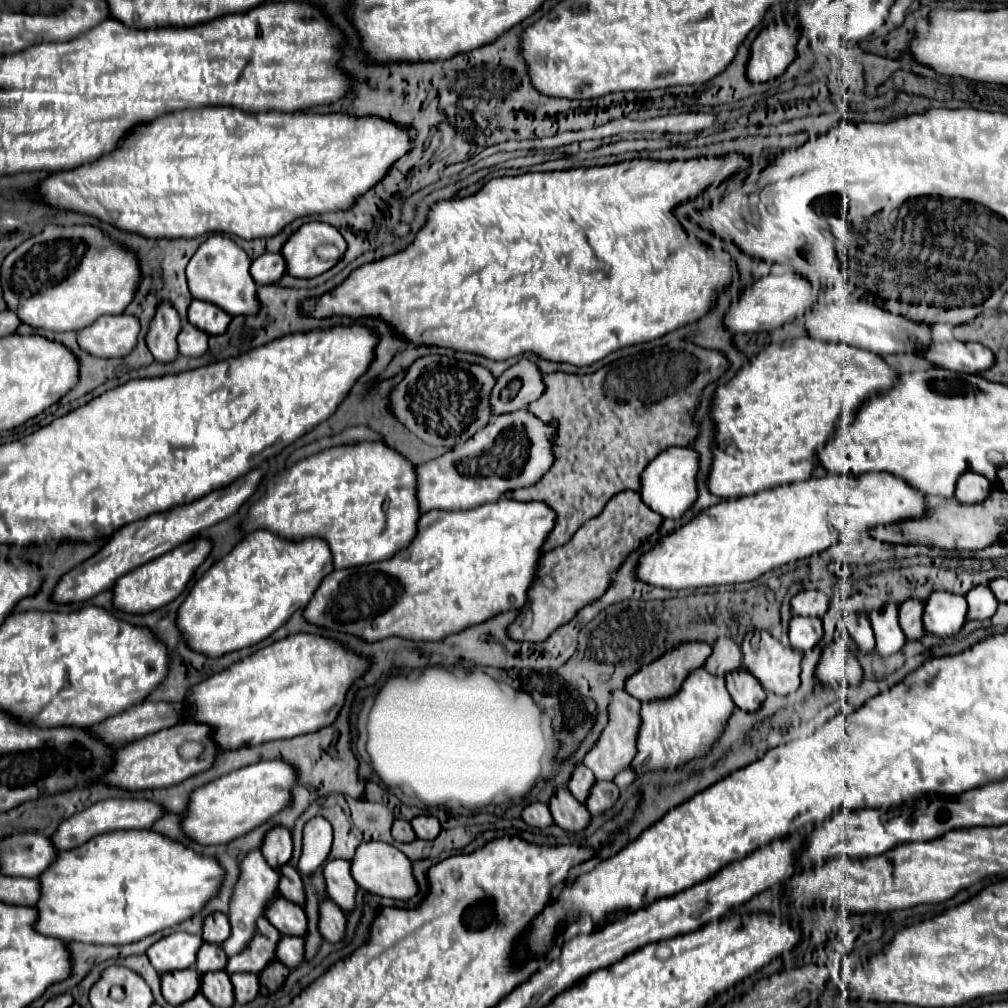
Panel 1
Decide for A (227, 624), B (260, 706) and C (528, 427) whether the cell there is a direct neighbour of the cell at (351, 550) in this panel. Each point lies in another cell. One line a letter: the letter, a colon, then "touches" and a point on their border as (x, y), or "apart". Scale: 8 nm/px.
A: touches (298, 539)
B: apart
C: touches (417, 489)

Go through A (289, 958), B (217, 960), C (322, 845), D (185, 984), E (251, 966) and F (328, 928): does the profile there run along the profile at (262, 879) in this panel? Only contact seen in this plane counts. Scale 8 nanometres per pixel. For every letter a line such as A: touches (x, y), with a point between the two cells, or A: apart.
A: apart
B: touches (225, 951)
C: apart
D: apart
E: touches (252, 940)
F: apart

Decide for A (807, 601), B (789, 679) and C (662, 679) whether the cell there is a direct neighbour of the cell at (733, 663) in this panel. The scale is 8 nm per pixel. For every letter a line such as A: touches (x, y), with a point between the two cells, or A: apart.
A: apart
B: touches (742, 655)
C: touches (709, 657)

